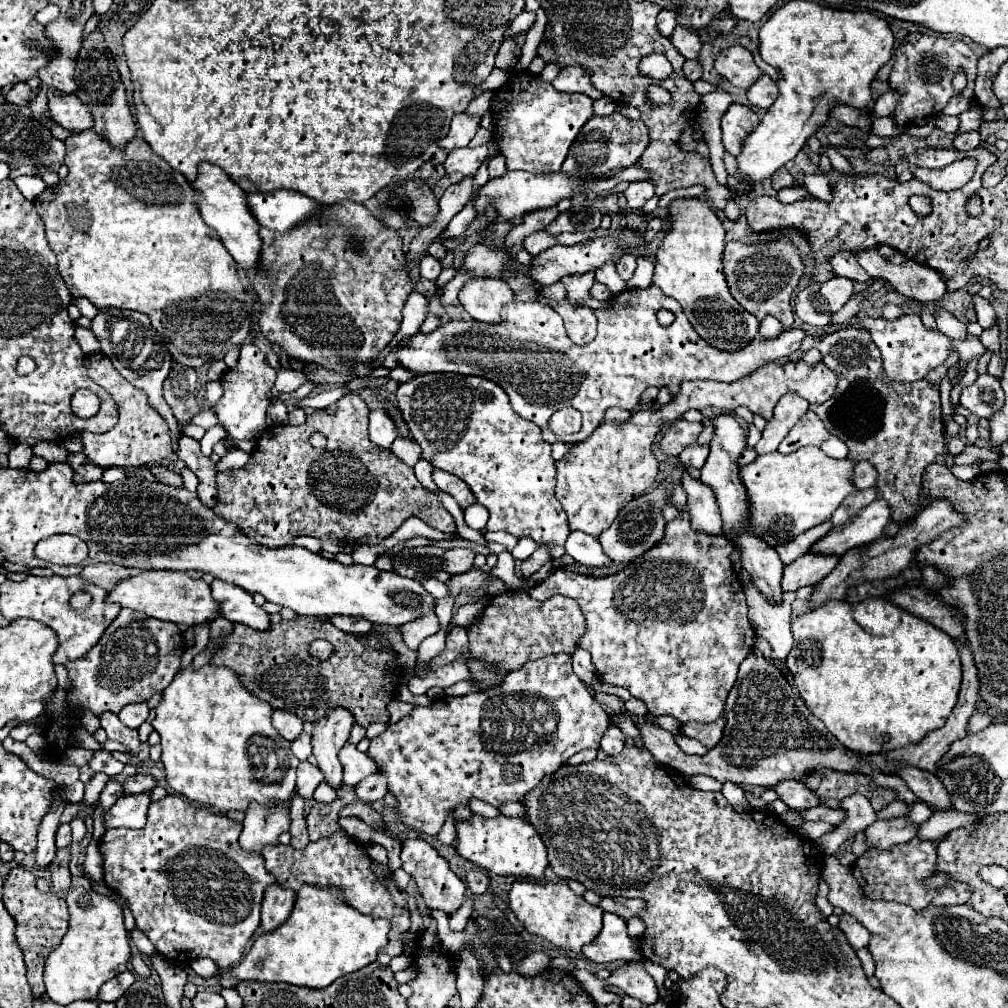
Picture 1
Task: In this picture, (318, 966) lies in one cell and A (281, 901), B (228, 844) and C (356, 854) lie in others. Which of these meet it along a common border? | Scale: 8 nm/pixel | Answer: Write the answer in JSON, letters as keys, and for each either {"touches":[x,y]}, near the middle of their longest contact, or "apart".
{"A":{"touches":[287,918]},"B":{"touches":[234,965]},"C":{"touches":[355,909]}}

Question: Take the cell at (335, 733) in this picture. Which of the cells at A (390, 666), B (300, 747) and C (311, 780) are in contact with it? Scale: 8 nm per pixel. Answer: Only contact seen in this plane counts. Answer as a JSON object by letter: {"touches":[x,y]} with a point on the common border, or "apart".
{"A":{"touches":[333,708]},"B":{"touches":[311,743]},"C":{"touches":[321,770]}}

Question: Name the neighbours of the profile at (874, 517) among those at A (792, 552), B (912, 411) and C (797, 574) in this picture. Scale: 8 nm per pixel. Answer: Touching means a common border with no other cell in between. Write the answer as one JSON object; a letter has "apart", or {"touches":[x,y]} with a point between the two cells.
{"A":{"touches":[818,539]},"B":{"touches":[888,504]},"C":{"touches":[824,555]}}

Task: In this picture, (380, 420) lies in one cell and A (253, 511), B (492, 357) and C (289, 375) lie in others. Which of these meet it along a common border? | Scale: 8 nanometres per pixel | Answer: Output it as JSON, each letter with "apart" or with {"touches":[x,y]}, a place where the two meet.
{"A":{"touches":[370,439]},"B":"apart","C":"apart"}

